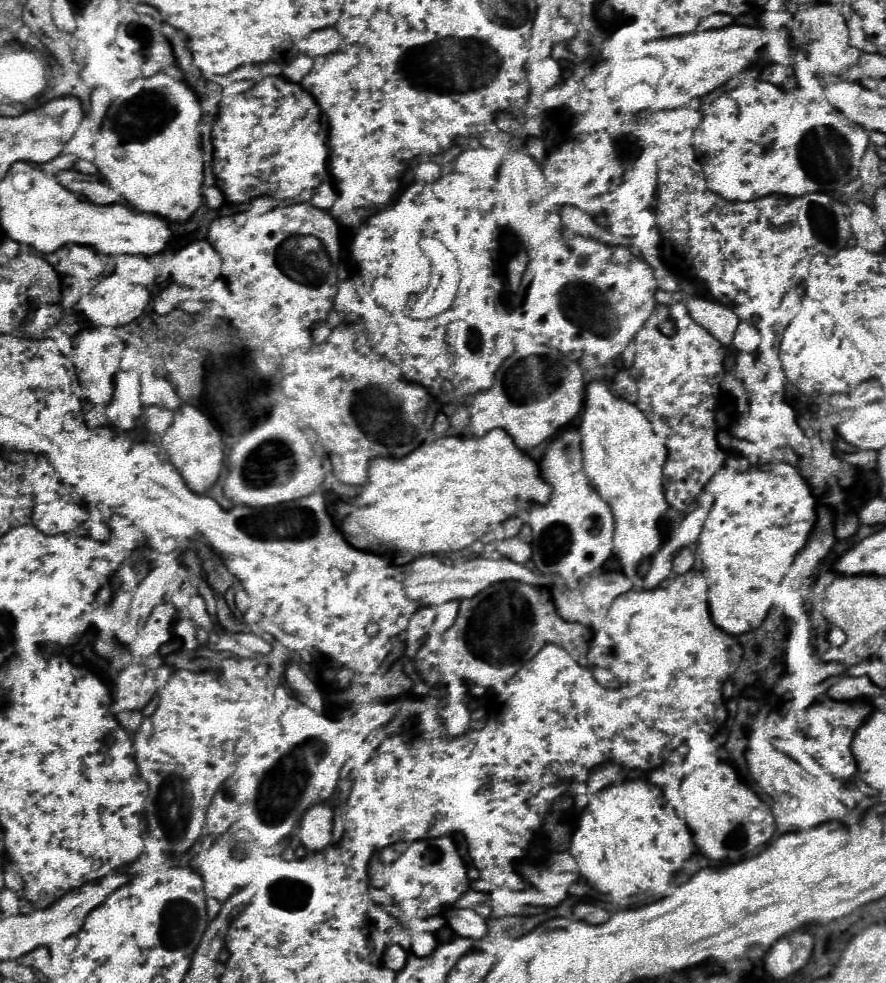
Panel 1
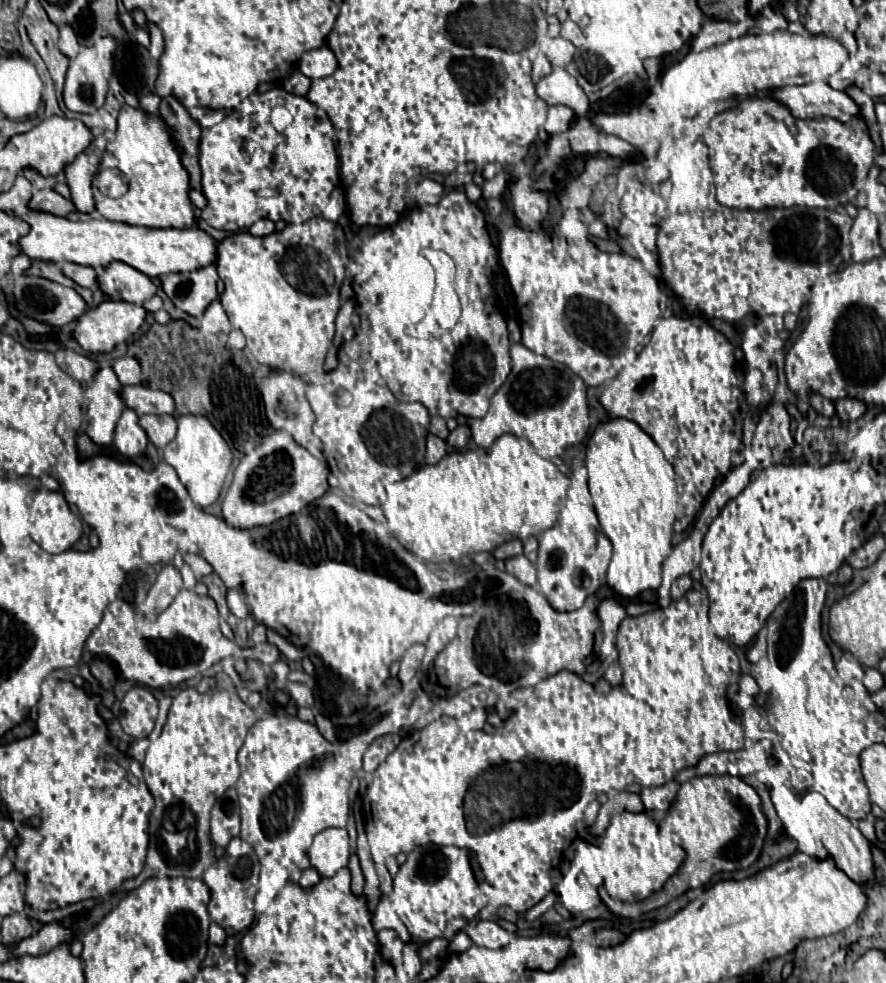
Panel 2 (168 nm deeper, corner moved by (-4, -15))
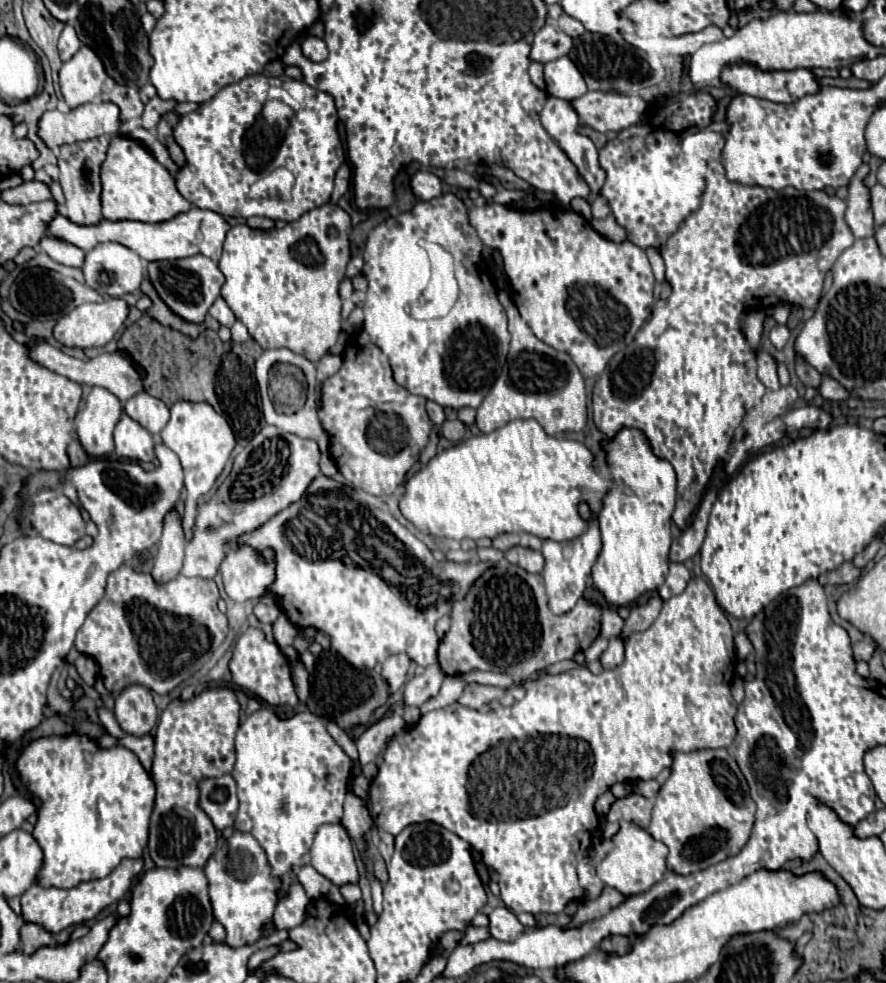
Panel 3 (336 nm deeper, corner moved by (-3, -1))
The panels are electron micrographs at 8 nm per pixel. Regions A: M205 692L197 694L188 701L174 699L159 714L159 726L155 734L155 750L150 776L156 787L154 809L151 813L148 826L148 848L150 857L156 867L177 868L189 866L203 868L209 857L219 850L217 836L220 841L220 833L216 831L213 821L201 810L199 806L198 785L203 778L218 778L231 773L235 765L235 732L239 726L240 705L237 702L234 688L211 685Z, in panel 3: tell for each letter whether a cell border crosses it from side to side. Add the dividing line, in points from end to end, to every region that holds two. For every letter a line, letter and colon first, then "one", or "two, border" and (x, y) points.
A: one

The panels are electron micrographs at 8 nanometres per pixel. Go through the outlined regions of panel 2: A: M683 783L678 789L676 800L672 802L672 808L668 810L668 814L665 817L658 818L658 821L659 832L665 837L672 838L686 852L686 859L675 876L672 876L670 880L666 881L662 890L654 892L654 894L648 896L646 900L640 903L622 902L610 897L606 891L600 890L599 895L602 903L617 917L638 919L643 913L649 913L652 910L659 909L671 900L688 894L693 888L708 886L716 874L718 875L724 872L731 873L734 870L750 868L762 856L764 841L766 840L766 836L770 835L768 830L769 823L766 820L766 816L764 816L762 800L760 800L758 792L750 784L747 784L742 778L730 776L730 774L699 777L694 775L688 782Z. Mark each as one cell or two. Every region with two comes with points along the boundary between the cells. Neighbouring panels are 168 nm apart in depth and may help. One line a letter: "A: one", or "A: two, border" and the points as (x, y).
A: one

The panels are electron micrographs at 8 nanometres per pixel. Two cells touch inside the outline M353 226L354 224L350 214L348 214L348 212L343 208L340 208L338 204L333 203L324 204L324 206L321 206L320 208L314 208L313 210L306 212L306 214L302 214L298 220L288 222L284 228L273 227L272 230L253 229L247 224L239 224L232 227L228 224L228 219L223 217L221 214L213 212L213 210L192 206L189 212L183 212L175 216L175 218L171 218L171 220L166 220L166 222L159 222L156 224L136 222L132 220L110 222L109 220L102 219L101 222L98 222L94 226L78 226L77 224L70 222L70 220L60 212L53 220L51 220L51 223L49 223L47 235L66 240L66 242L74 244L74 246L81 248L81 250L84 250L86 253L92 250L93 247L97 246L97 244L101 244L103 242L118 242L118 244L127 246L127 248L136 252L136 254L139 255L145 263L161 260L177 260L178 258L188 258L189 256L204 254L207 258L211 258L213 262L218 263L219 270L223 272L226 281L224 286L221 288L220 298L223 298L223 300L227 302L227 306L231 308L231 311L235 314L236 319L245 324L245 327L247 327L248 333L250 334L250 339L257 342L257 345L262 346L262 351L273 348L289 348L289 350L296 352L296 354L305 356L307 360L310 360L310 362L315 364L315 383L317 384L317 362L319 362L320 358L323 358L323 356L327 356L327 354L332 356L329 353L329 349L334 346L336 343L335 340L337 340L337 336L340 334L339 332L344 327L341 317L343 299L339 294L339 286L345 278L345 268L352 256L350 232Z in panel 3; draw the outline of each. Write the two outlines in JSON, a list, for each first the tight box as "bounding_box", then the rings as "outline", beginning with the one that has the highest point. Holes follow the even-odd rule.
[{"bounding_box":[218,203,354,384],"outline":[[[328,203],[324,204],[320,208],[314,208],[306,214],[293,222],[288,222],[284,228],[275,228],[272,230],[261,230],[250,228],[247,224],[239,224],[233,226],[226,234],[225,241],[223,243],[222,255],[218,262],[218,268],[223,272],[223,275],[226,278],[224,286],[221,288],[220,298],[223,298],[227,302],[227,306],[231,308],[233,314],[235,314],[236,319],[245,324],[245,327],[248,329],[250,334],[250,339],[253,339],[254,342],[257,342],[257,345],[262,346],[262,351],[273,348],[289,348],[296,354],[301,354],[305,356],[307,360],[315,364],[315,383],[317,384],[317,362],[323,356],[329,354],[329,349],[334,346],[339,336],[339,332],[344,327],[344,323],[341,317],[342,311],[342,301],[339,294],[340,283],[345,278],[346,266],[348,265],[349,259],[352,256],[352,247],[350,245],[350,232],[354,224],[350,214],[343,208],[340,208],[338,204]]]},{"bounding_box":[47,206,232,263],"outline":[[[192,206],[189,212],[183,212],[171,220],[149,224],[132,220],[122,220],[120,222],[110,222],[102,219],[94,226],[78,226],[69,219],[58,213],[51,220],[48,226],[47,235],[54,238],[66,240],[74,246],[81,248],[86,253],[103,242],[118,242],[122,246],[127,246],[136,252],[145,263],[161,260],[177,260],[178,258],[188,258],[197,254],[204,254],[218,263],[221,255],[223,243],[227,232],[232,228],[228,224],[228,219],[213,210],[202,209]]]}]

